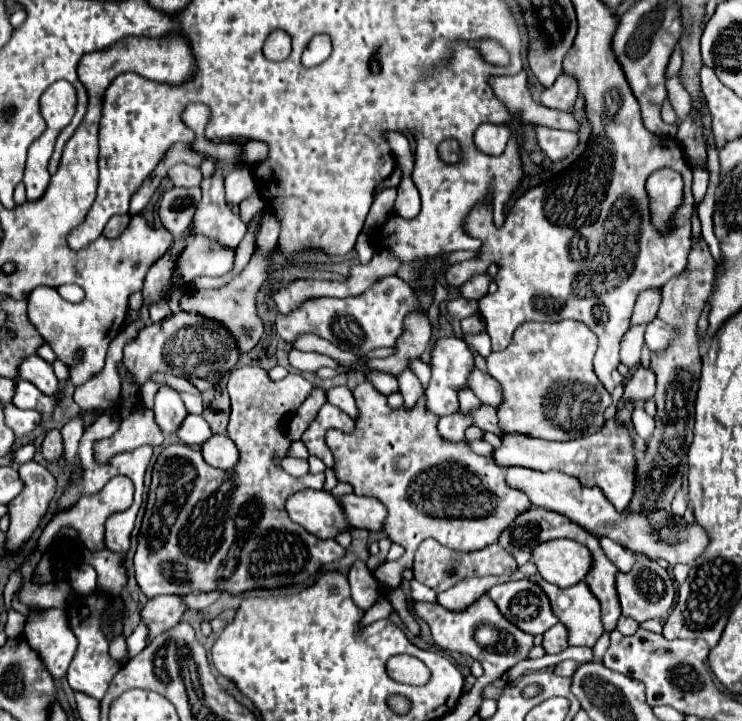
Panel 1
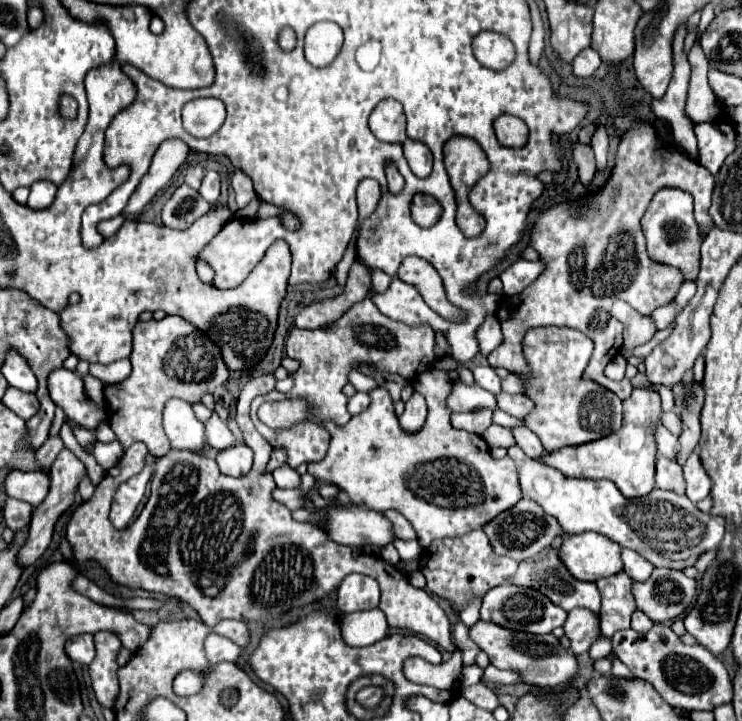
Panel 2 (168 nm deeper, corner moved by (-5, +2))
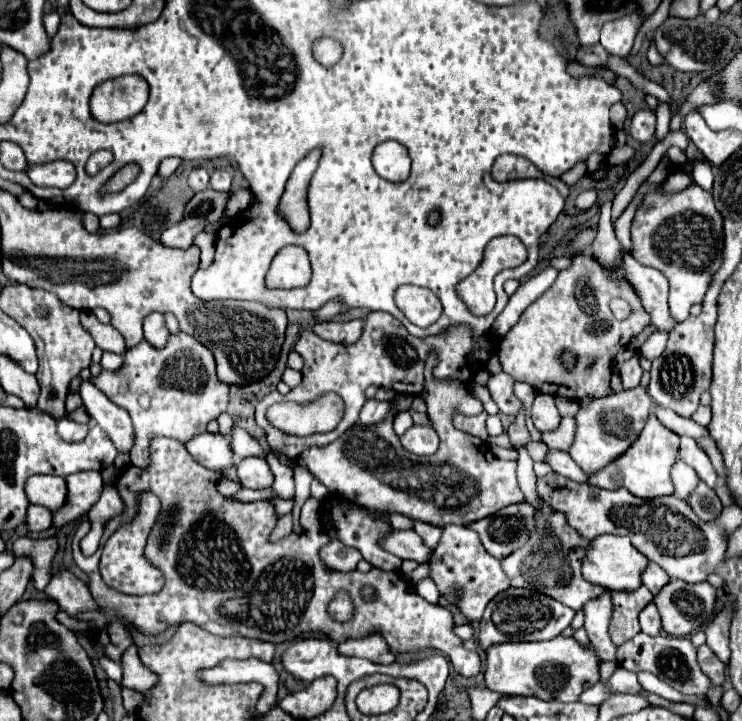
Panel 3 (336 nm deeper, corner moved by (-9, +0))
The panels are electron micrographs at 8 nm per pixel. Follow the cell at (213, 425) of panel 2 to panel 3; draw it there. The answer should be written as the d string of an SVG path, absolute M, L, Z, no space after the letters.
M233 426L233 430L231 430L231 434L229 434L229 446L231 446L231 450L233 450L233 454L241 460L241 458L247 458L247 456L267 456L267 452L259 446L259 442L253 438L253 436L249 436L243 428L239 428L239 426Z

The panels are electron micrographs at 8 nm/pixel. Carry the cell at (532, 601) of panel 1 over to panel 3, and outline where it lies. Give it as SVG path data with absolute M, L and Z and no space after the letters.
M507 588L505 592L501 592L501 596L495 596L485 608L479 630L479 646L487 650L489 644L501 644L509 640L551 640L571 624L573 616L575 610L541 592L527 588Z

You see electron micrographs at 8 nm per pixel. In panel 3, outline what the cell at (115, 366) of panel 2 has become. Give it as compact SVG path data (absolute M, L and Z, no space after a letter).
M103 352L103 358L101 358L101 366L105 370L119 370L123 366L123 354L113 354L113 352Z

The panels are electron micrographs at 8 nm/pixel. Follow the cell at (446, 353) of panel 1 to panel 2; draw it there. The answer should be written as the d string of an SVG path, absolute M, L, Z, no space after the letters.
M455 382L455 390L451 392L447 404L453 412L458 413L469 412L478 406L497 410L497 400L493 394L483 390L479 384L465 386L463 382Z

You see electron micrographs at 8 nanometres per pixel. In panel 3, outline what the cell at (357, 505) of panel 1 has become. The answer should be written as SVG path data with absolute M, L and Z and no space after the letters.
M415 522L413 530L425 540L425 544L429 548L435 548L437 546L437 540L441 538L441 528L433 528L431 524L425 524L425 522Z

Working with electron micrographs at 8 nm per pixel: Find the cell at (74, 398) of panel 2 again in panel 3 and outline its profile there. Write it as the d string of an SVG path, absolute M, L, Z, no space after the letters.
M81 380L79 396L91 420L101 426L101 430L111 438L117 450L129 452L129 448L133 446L133 426L129 414L123 408L113 406L113 402L109 402L105 394L89 380Z

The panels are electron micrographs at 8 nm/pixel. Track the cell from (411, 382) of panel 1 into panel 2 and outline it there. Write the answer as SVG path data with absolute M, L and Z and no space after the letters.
M415 392L411 396L409 402L405 402L405 412L401 414L399 418L399 426L405 428L405 432L409 434L415 434L421 430L421 426L425 424L425 418L427 418L427 406L425 406L425 398Z

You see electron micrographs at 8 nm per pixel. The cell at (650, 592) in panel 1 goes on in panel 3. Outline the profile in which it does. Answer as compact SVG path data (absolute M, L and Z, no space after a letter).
M671 578L655 596L653 604L657 606L661 620L663 620L663 630L673 636L689 636L695 630L701 630L715 612L715 596L717 590L709 582L697 582L697 584L687 584L683 580Z

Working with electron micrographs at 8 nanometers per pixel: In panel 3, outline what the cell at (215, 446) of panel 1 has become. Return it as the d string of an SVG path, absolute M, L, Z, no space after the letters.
M249 456L249 458L243 458L239 464L237 464L237 476L239 476L239 482L241 486L245 488L267 488L273 484L273 474L267 466L267 460L263 460L261 456Z

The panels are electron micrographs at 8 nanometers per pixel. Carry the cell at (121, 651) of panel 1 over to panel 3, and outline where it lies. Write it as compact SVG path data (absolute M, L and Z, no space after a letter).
M129 646L125 650L125 654L121 656L121 666L123 666L121 686L125 686L125 688L143 692L143 690L149 690L151 684L155 682L155 674L141 664L141 660L137 656L137 646Z

